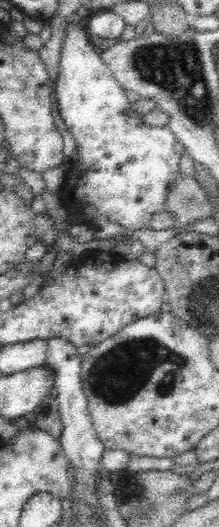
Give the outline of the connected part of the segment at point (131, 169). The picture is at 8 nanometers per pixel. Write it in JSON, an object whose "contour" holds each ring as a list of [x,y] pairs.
{"contour":[[[74,16],[65,26],[59,76],[53,92],[56,104],[60,107],[60,116],[78,144],[78,162],[72,162],[66,167],[65,182],[60,192],[62,201],[72,211],[75,219],[84,221],[90,227],[95,228],[95,223],[83,213],[85,201],[94,205],[112,222],[122,225],[124,230],[145,230],[155,213],[166,212],[167,184],[176,182],[180,174],[179,161],[186,148],[176,139],[167,124],[161,127],[148,126],[143,123],[142,114],[131,112],[131,103],[124,94],[123,86],[104,64],[99,49],[90,41],[92,34],[82,27],[80,21],[80,17]]]}

